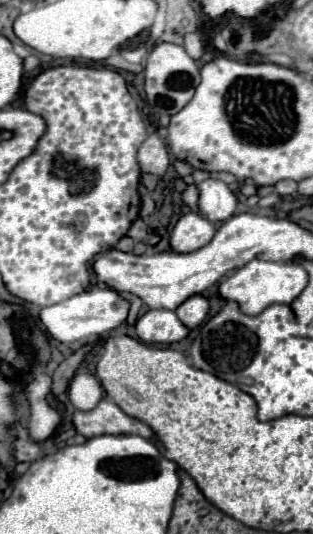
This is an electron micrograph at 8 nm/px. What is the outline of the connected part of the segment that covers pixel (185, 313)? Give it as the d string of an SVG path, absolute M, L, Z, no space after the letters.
M193 294L175 312L177 312L179 320L187 328L195 328L195 326L199 326L205 320L205 316L209 312L209 300L205 296L201 296L201 294Z

